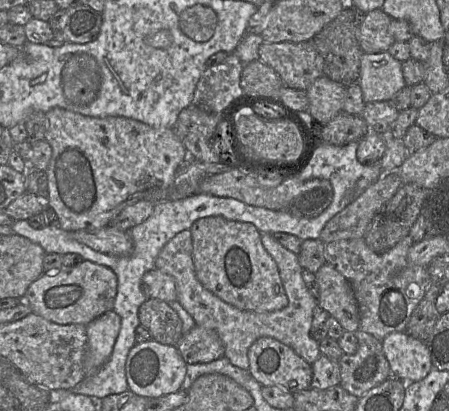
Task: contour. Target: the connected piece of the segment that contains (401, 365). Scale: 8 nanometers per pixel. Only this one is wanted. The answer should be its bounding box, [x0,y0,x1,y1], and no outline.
[382,332,433,383]

